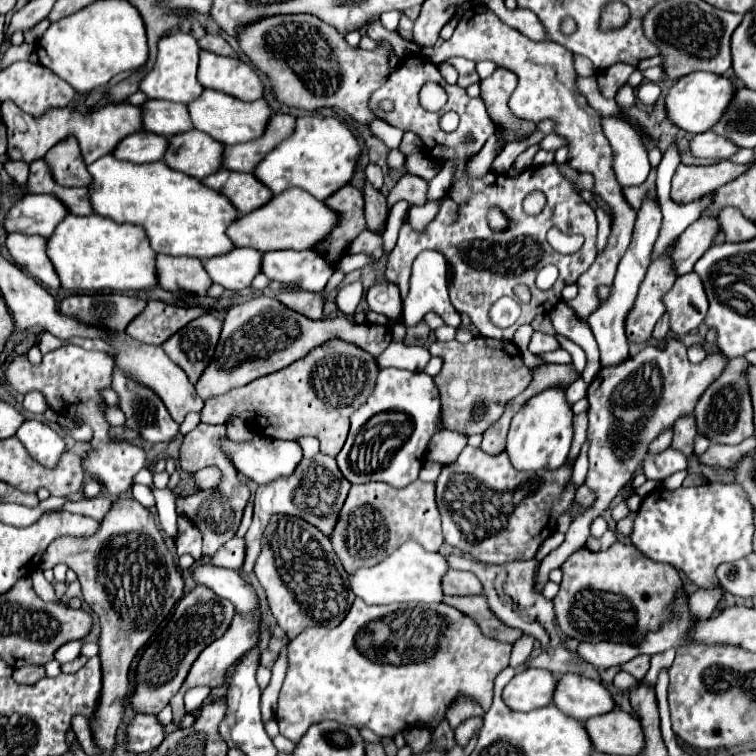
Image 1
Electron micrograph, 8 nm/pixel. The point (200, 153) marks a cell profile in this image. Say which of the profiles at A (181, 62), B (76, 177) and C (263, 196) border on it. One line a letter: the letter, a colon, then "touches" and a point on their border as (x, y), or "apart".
A: apart
B: apart
C: touches (210, 174)

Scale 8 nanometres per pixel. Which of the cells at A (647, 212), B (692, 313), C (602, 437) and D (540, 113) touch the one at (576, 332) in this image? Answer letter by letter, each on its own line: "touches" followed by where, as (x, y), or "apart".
A: touches (596, 342)
B: apart
C: touches (595, 376)
D: touches (573, 312)

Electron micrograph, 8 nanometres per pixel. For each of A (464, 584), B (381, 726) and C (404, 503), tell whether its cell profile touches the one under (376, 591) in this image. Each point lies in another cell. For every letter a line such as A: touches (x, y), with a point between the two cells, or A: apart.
A: touches (439, 582)
B: touches (396, 602)
C: touches (394, 550)

